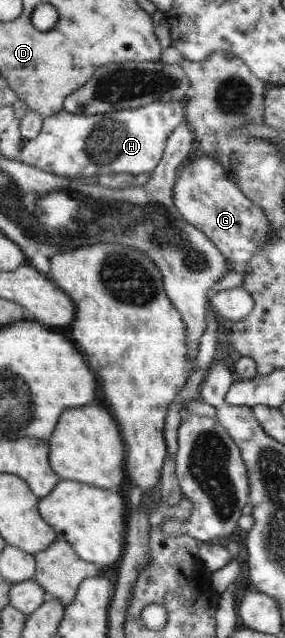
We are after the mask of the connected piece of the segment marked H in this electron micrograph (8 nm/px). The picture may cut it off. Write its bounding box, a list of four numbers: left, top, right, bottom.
[19,101,185,181]

